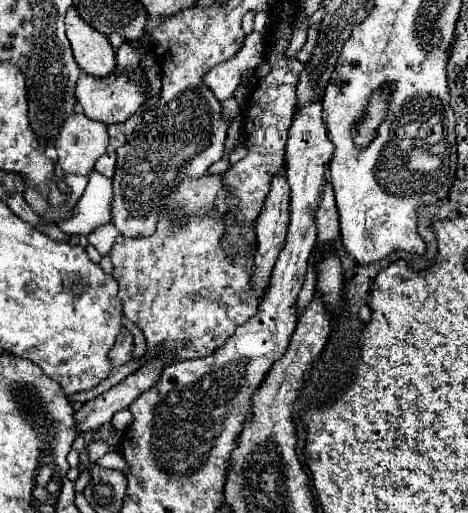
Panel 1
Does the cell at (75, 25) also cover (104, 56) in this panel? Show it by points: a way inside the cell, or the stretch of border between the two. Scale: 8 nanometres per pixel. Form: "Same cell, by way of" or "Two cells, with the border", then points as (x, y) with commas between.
Same cell, by way of (91, 42)

